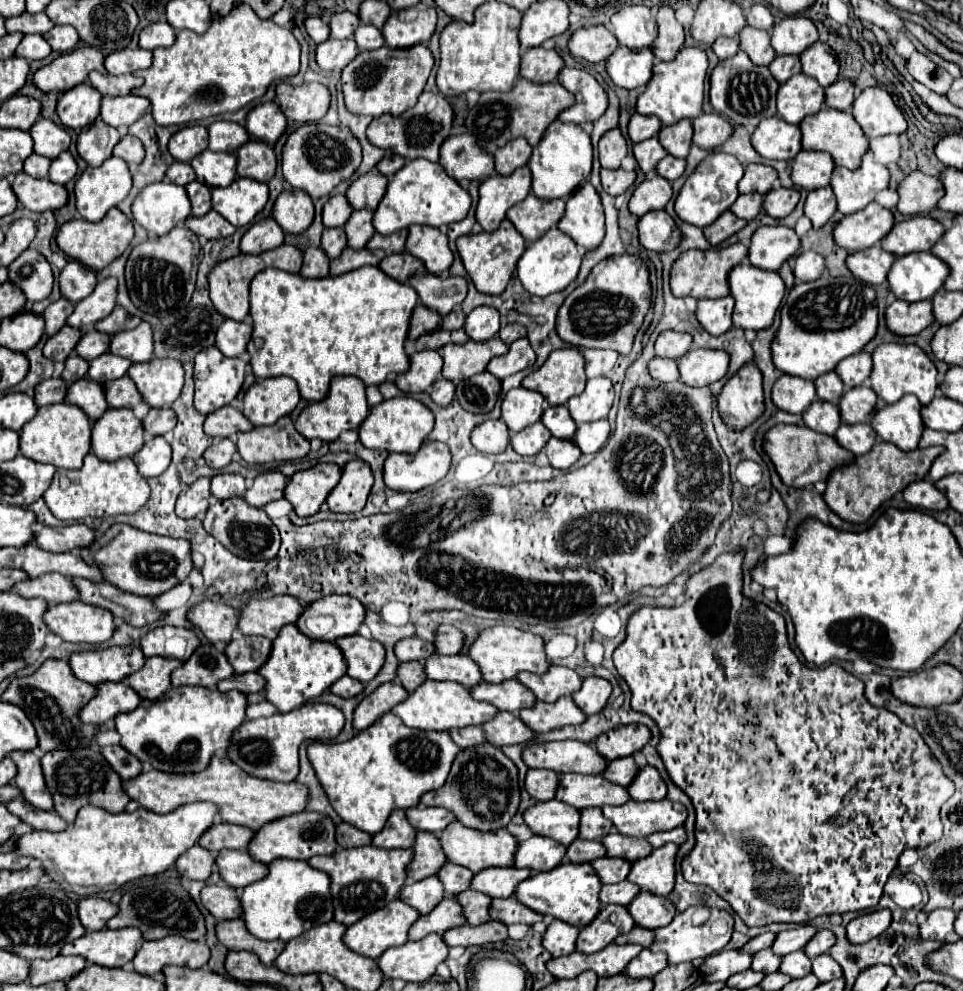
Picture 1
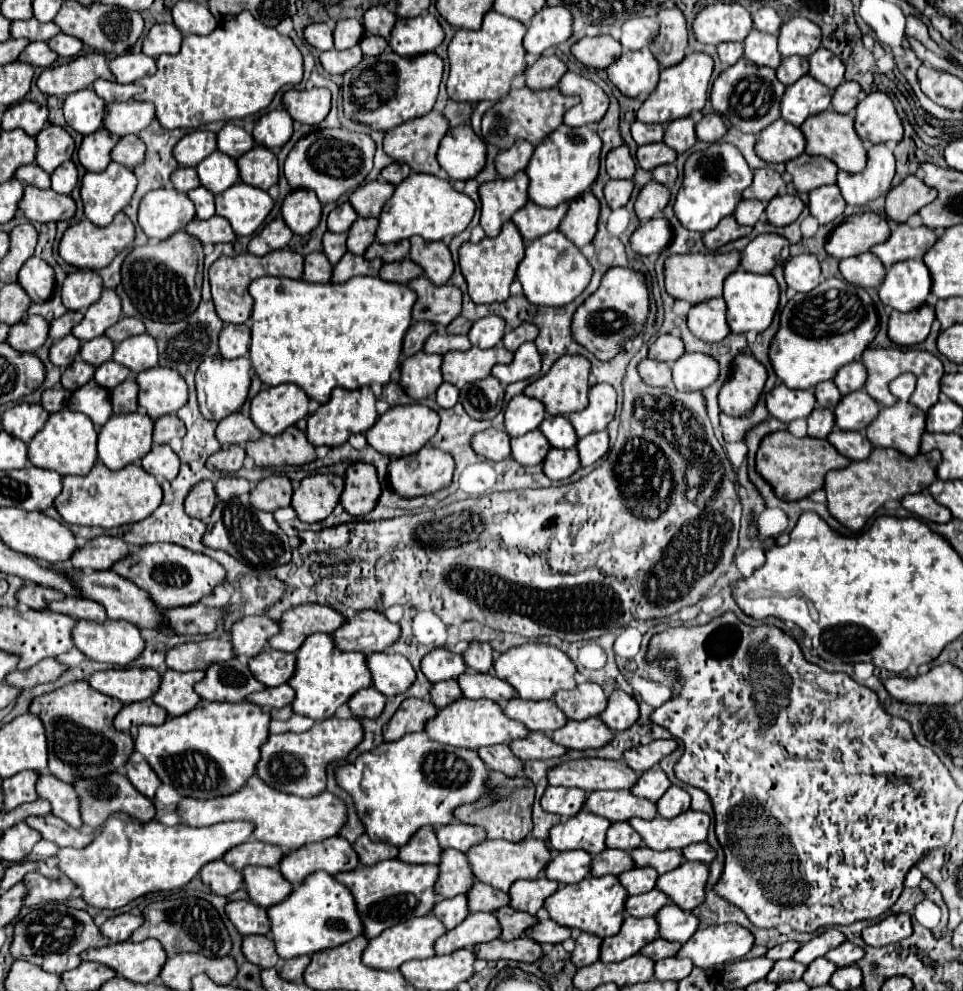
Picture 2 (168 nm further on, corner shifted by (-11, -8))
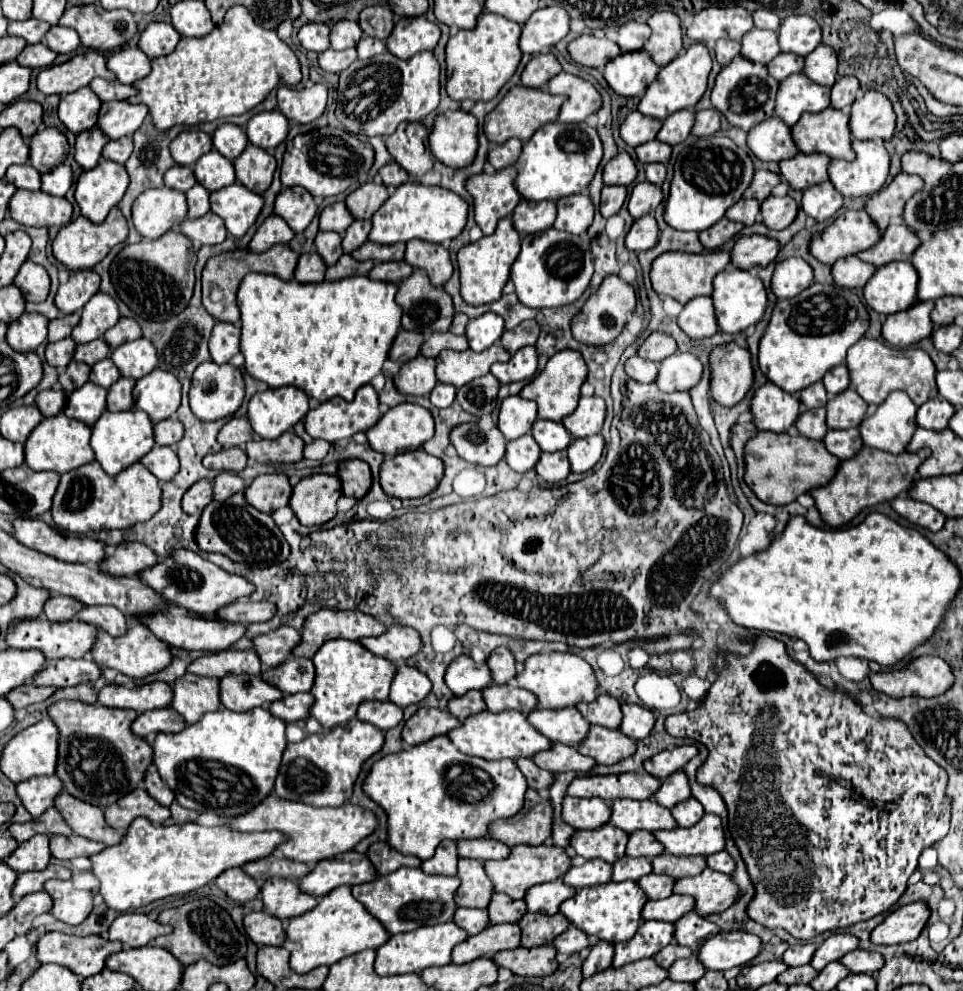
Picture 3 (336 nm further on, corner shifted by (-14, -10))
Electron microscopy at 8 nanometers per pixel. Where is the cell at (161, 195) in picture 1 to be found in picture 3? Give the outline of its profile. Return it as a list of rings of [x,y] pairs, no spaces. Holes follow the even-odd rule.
[[[165,186],[147,190],[139,200],[135,200],[131,216],[133,226],[143,238],[161,238],[167,230],[177,228],[187,218],[185,194]]]

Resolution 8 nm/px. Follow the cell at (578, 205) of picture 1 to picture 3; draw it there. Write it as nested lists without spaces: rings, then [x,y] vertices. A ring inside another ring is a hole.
[[[581,192],[557,200],[557,218],[553,228],[569,234],[583,234],[591,226],[591,220],[593,220],[593,202],[589,194]]]

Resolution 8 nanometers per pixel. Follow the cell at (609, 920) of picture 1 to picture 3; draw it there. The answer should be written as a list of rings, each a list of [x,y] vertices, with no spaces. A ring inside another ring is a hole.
[[[643,922],[639,932],[631,940],[615,944],[613,966],[621,968],[641,958],[653,958],[655,952],[673,942],[673,932],[675,926],[669,922]]]

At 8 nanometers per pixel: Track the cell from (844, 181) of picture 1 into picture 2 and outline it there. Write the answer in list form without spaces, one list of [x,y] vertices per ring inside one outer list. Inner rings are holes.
[[[876,144],[868,150],[868,164],[862,172],[838,172],[838,188],[846,204],[866,206],[872,200],[884,198],[894,178],[894,154],[886,144]]]

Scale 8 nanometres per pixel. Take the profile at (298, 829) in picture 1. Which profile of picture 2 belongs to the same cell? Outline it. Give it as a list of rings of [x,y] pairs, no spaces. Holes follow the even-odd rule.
[[[342,836],[324,838],[324,842],[312,842],[312,846],[300,846],[300,850],[292,850],[284,854],[278,870],[282,876],[298,886],[308,874],[326,870],[328,874],[354,870],[358,864],[358,856],[350,842]]]

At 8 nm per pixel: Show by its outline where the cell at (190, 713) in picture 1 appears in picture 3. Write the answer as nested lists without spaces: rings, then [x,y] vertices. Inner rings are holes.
[[[221,708],[217,712],[205,714],[197,724],[187,726],[179,734],[157,734],[153,742],[153,762],[183,808],[195,812],[211,812],[221,818],[235,818],[243,812],[249,812],[249,808],[259,806],[273,792],[281,756],[287,748],[285,726],[287,724],[283,720],[275,718],[265,708],[253,708],[247,712]]]

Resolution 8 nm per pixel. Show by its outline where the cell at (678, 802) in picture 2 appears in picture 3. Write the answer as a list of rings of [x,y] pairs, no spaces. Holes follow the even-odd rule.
[[[689,798],[685,802],[679,802],[671,812],[673,812],[673,818],[677,820],[677,824],[683,826],[683,828],[695,826],[703,818],[703,814],[705,814],[703,812],[703,806],[695,798]]]

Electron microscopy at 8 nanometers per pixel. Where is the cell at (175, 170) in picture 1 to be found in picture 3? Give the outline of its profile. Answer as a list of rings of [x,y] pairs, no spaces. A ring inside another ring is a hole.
[[[175,164],[173,168],[169,168],[163,176],[165,180],[165,186],[171,188],[171,190],[179,190],[179,192],[187,192],[197,180],[195,180],[195,174],[189,166],[179,166]]]

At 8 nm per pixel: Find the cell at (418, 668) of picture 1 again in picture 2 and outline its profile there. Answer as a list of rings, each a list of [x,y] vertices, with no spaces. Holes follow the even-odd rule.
[[[456,680],[436,682],[436,684],[432,684],[432,690],[430,690],[430,700],[436,708],[444,708],[446,704],[450,704],[452,700],[456,700],[460,696],[462,696],[462,692],[460,692]]]

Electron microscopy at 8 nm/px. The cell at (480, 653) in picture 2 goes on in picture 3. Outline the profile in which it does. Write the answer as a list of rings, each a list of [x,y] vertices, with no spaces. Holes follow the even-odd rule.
[[[497,648],[489,656],[487,666],[491,668],[491,676],[495,678],[495,684],[509,684],[517,676],[515,658],[507,648]]]

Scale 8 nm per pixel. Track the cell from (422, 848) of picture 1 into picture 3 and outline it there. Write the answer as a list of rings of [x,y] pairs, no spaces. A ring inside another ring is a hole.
[[[461,858],[457,876],[461,878],[461,886],[455,894],[455,902],[463,908],[487,908],[493,896],[493,884],[485,874],[483,862]]]

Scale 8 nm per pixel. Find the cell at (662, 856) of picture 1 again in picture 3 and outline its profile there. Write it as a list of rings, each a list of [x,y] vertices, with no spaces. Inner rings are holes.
[[[707,868],[699,876],[679,880],[675,884],[675,892],[693,896],[697,902],[695,910],[703,916],[725,912],[743,894],[731,876],[715,872],[711,868]]]

